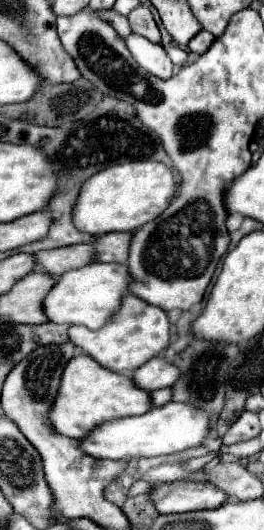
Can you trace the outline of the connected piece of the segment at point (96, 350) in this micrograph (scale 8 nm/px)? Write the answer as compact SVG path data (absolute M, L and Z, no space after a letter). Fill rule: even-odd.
M130 293L124 297L120 311L110 323L106 323L98 331L92 331L84 325L72 325L68 335L74 345L84 349L102 367L116 373L132 373L170 345L170 321L164 309L148 305L146 301Z

